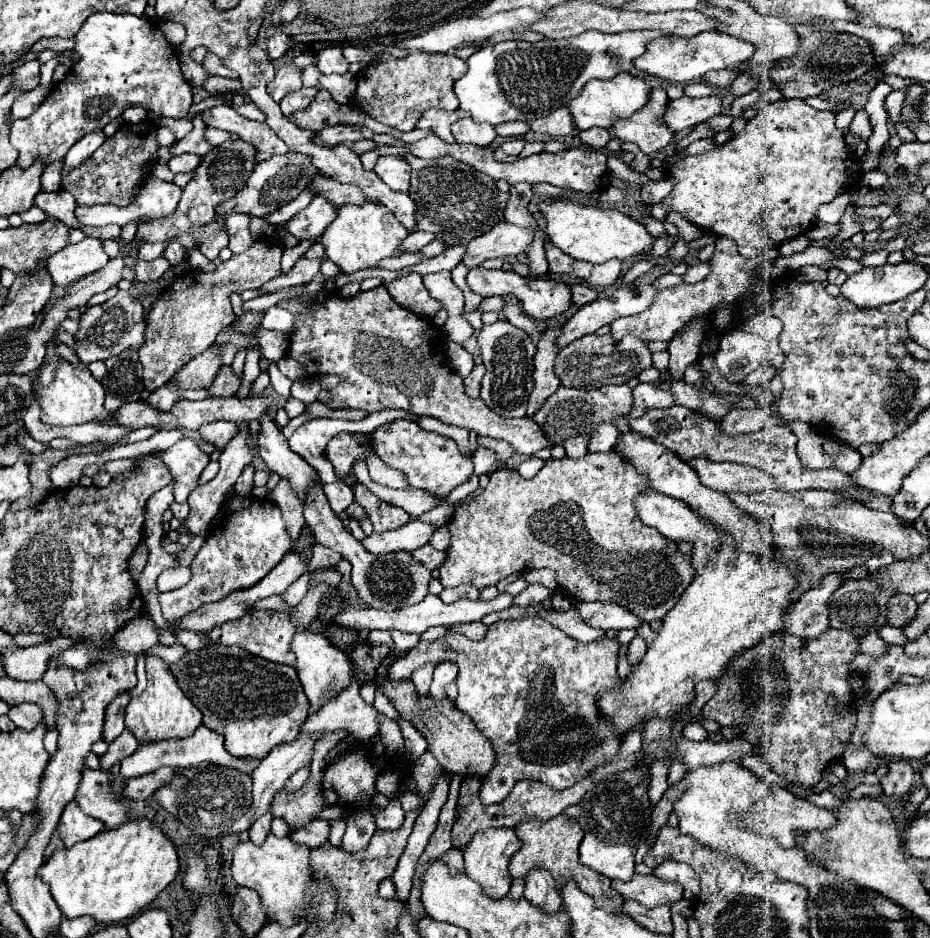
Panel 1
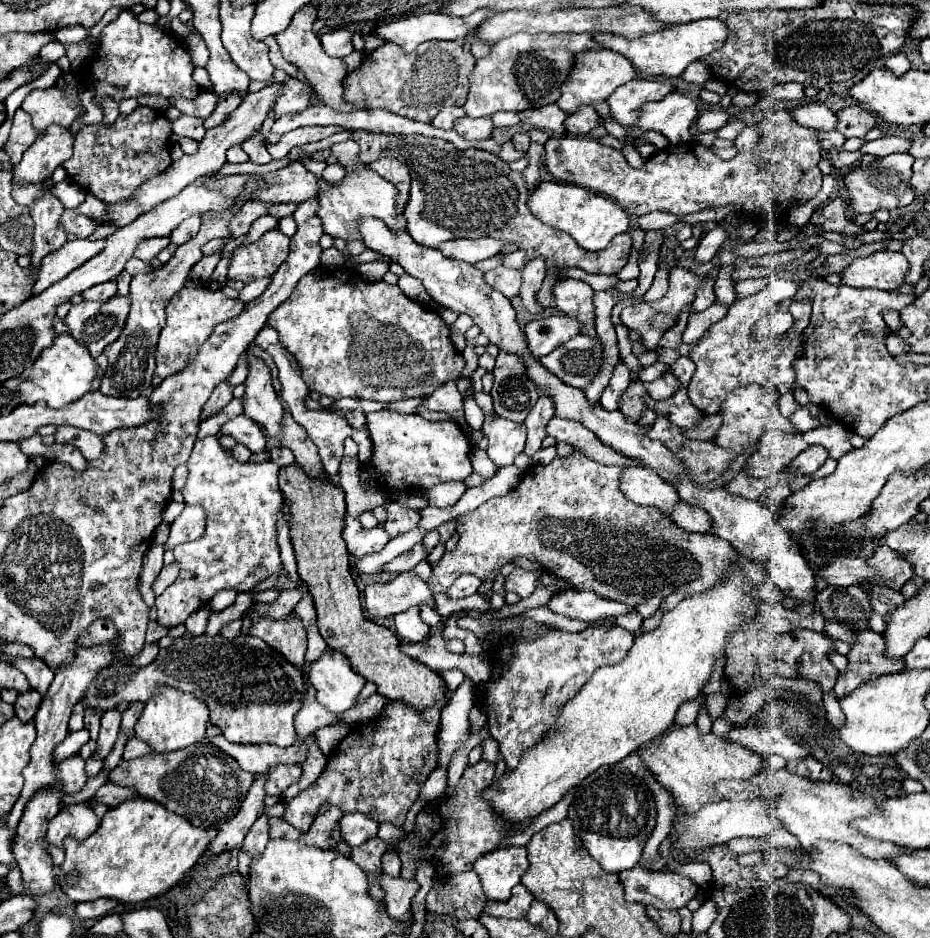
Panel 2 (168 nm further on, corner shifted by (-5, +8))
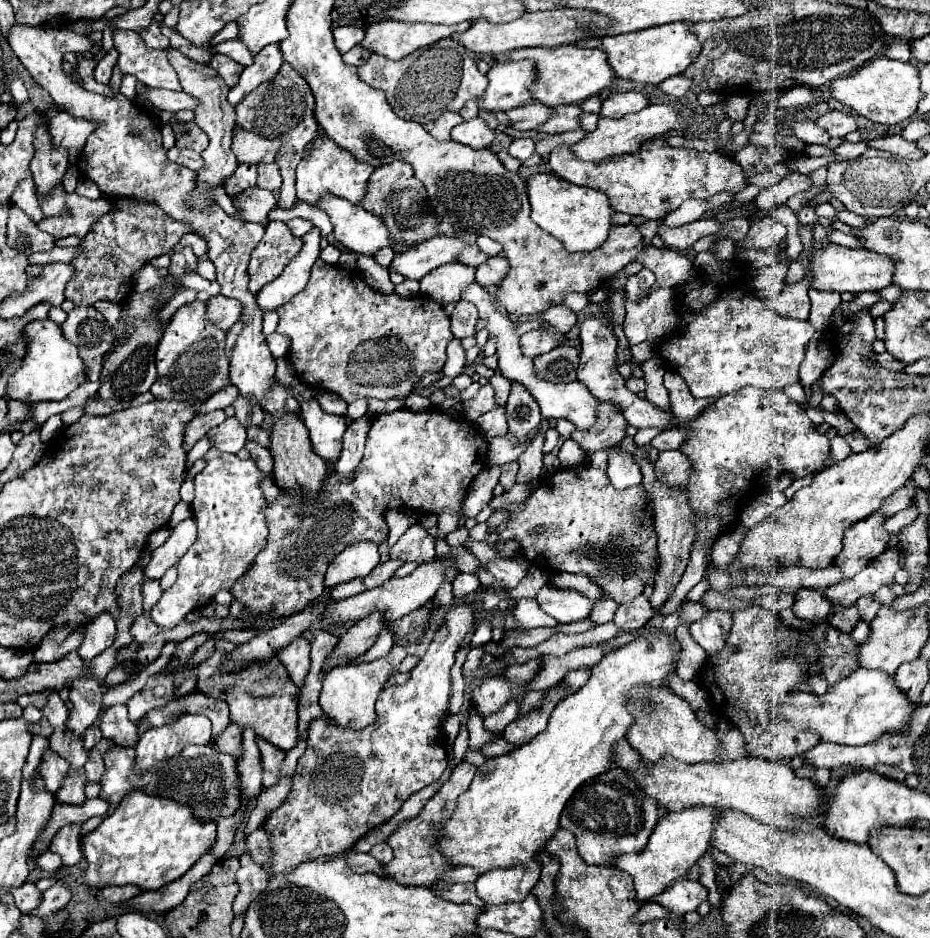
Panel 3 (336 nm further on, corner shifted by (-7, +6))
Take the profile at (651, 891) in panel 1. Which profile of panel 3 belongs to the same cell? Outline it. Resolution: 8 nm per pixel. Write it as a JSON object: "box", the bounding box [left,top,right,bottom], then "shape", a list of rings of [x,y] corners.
{"box":[650,879,708,915],"shape":[[[682,879],[650,901],[656,901],[662,907],[666,907],[678,915],[686,915],[688,911],[696,911],[698,905],[704,903],[706,899],[708,899],[706,887],[702,887],[696,879]]]}

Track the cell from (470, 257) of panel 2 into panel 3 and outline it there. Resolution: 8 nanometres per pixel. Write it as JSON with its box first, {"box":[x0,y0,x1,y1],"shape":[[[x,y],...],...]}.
{"box":[388,237,466,281],"shape":[[[432,237],[428,241],[414,245],[414,249],[396,255],[388,271],[396,271],[402,273],[406,279],[418,281],[432,269],[444,263],[454,263],[456,255],[464,245],[466,243],[456,237]]]}

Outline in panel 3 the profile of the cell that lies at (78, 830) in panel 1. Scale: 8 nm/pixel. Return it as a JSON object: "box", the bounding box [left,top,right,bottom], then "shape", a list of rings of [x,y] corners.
{"box":[48,823,82,867],"shape":[[[70,823],[66,825],[62,831],[58,831],[48,847],[48,851],[58,853],[62,857],[62,865],[64,867],[72,867],[76,863],[80,863],[82,859],[82,849],[80,849],[80,823]]]}

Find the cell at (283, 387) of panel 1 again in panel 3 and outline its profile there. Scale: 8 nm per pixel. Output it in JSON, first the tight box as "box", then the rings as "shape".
{"box":[346,399,368,419],"shape":[[[356,399],[354,403],[348,405],[348,413],[346,413],[346,417],[350,417],[350,419],[358,419],[358,417],[366,415],[366,411],[368,411],[368,401],[366,401],[366,399]]]}

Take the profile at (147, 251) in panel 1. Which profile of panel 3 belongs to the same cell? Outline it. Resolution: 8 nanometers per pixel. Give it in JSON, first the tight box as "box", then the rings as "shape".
{"box":[66,199,196,305],"shape":[[[126,199],[124,203],[116,205],[112,213],[102,215],[86,233],[86,237],[80,243],[82,253],[76,255],[70,265],[74,267],[74,275],[66,285],[66,299],[70,299],[74,305],[94,305],[100,299],[112,301],[112,303],[124,303],[130,295],[118,295],[118,289],[124,289],[124,285],[130,283],[132,275],[144,267],[150,259],[172,253],[174,245],[180,241],[184,233],[196,232],[186,223],[180,223],[166,215],[158,205],[154,203],[140,203]]]}

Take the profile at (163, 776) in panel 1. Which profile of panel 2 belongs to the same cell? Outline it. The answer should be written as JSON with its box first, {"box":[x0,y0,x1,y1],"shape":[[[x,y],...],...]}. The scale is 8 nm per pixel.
{"box":[94,781,138,807],"shape":[[[112,781],[106,783],[106,785],[102,785],[102,787],[96,791],[96,795],[94,795],[96,801],[106,803],[108,807],[116,807],[116,805],[128,801],[128,799],[134,799],[134,797],[138,797],[138,793],[136,793],[132,787],[122,787],[122,785],[112,783]]]}

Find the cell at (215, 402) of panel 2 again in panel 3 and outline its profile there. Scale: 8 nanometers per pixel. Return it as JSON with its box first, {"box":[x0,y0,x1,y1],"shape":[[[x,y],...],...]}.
{"box":[182,411,226,451],"shape":[[[212,411],[212,413],[208,413],[208,415],[198,415],[198,417],[194,417],[194,419],[184,427],[184,443],[182,443],[184,449],[190,451],[198,439],[202,439],[212,427],[220,425],[224,419],[226,419],[224,411]]]}

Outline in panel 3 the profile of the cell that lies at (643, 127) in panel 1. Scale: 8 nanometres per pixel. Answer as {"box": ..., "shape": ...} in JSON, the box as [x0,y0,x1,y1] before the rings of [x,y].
{"box":[600,91,648,119],"shape":[[[626,91],[626,93],[614,93],[602,101],[600,115],[602,117],[614,117],[620,119],[628,113],[636,113],[640,109],[648,107],[648,97],[638,91]]]}

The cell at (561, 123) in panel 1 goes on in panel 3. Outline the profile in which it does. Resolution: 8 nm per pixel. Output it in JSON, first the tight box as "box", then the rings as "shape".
{"box":[506,101,552,131],"shape":[[[530,101],[522,107],[516,109],[508,109],[506,115],[510,119],[510,127],[518,129],[518,131],[528,131],[528,129],[536,129],[538,125],[542,125],[544,121],[548,121],[552,109],[538,103],[538,101]]]}

